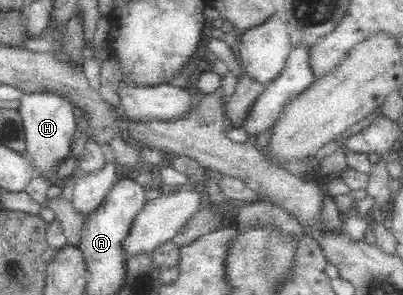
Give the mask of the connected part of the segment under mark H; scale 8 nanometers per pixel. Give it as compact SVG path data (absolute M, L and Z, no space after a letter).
M24 94L19 99L17 108L23 122L23 135L31 176L44 180L44 184L54 185L59 182L58 168L66 158L71 156L73 132L77 126L74 115L74 104L55 94Z

